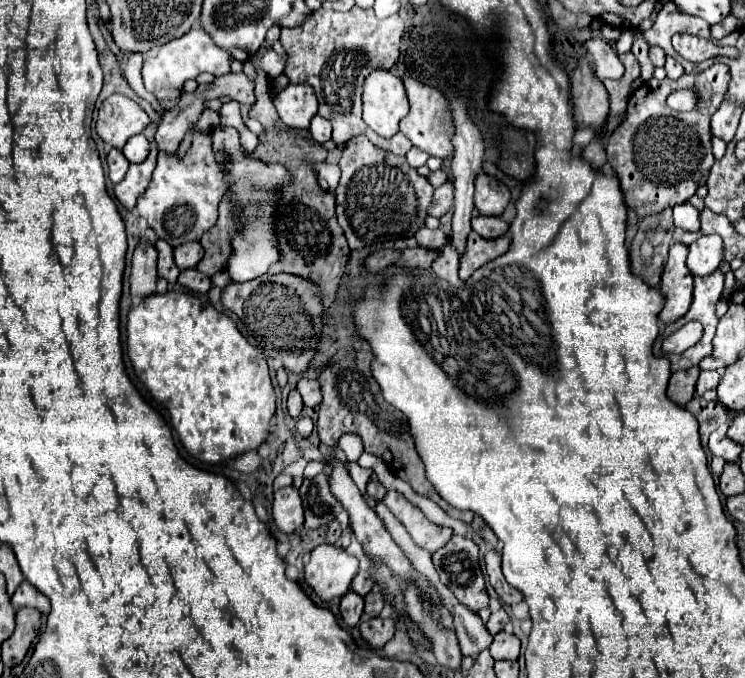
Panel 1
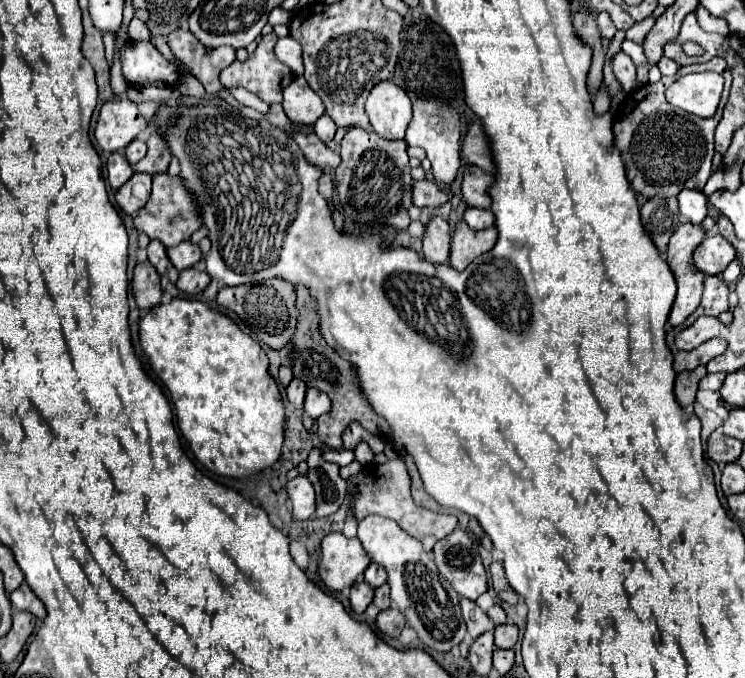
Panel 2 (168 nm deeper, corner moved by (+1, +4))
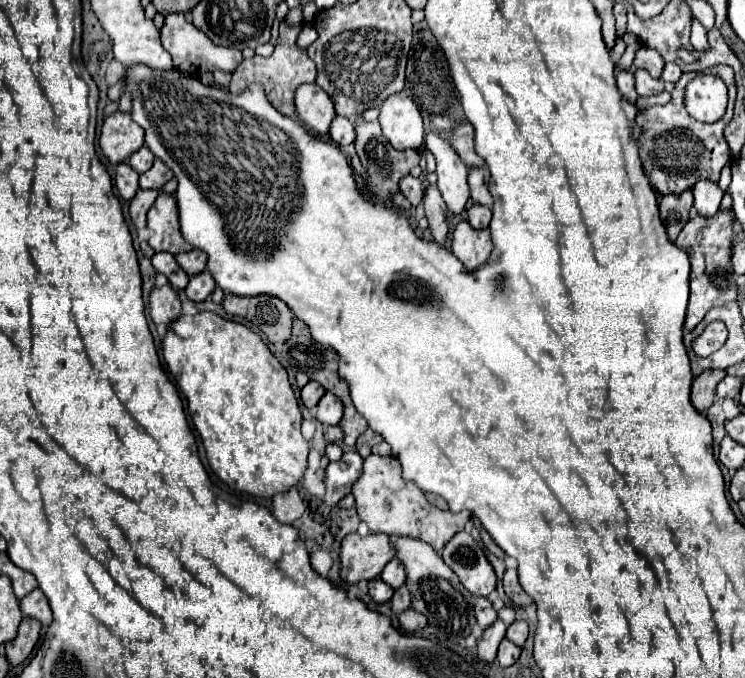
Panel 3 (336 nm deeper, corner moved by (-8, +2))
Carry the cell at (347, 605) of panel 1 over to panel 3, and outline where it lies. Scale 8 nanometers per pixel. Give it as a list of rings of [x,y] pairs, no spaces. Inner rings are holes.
[[[374,578],[374,580],[370,580],[370,584],[368,584],[368,592],[370,592],[370,596],[372,596],[372,600],[374,600],[374,602],[382,604],[382,602],[388,602],[388,600],[392,598],[394,588],[392,588],[392,586],[388,586],[384,580]]]

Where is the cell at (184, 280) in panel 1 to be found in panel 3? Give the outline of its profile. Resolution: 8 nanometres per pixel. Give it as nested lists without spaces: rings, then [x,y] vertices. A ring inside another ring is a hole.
[[[204,270],[202,274],[190,278],[190,284],[186,286],[186,296],[192,300],[192,302],[204,302],[216,288],[216,282],[214,278],[210,276],[208,270]]]

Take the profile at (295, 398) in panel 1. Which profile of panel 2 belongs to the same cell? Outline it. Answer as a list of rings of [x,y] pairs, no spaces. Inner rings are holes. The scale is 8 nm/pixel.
[[[293,378],[291,384],[287,386],[287,398],[289,402],[295,406],[295,408],[303,408],[303,400],[305,400],[305,382],[299,380],[299,378]]]

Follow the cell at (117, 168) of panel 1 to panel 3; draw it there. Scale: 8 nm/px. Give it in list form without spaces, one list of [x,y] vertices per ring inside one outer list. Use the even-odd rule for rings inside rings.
[[[126,162],[118,164],[118,168],[116,168],[116,188],[118,188],[118,192],[124,200],[132,200],[134,194],[138,192],[138,178],[140,176]]]

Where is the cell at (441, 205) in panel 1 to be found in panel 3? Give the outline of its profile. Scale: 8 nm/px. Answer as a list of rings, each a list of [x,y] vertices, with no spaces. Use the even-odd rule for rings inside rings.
[[[408,174],[400,180],[400,192],[412,202],[412,206],[418,206],[422,202],[422,196],[424,196],[424,186],[418,178]]]

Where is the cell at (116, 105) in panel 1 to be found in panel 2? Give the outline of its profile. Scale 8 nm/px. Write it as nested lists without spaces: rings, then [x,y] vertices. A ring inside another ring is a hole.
[[[129,98],[107,100],[99,112],[95,140],[105,152],[123,150],[139,132],[147,128],[137,104]]]

